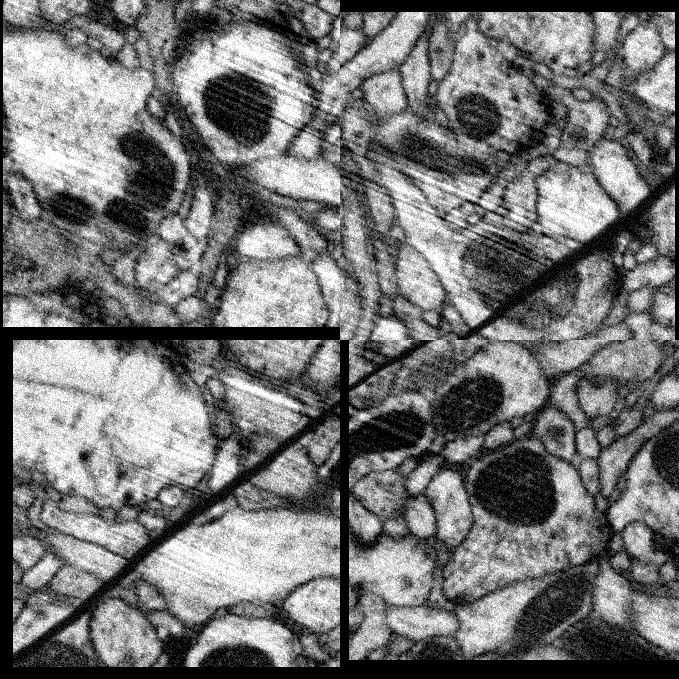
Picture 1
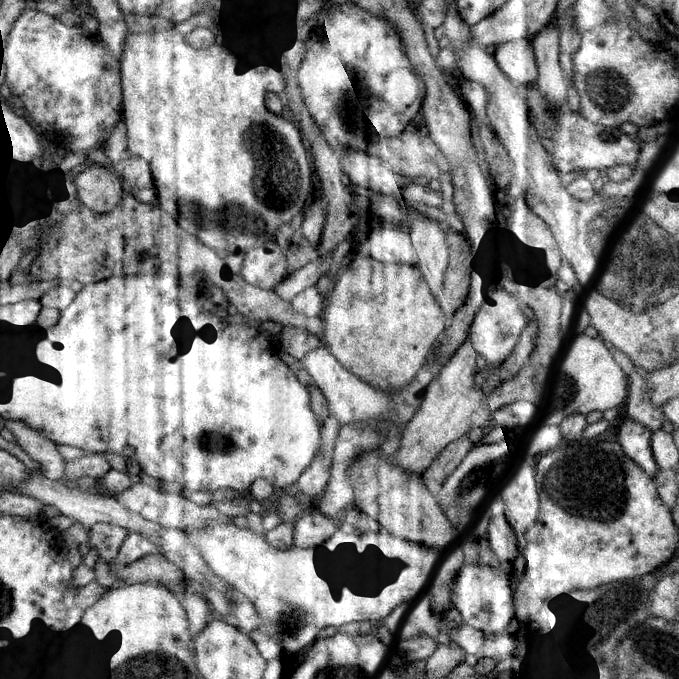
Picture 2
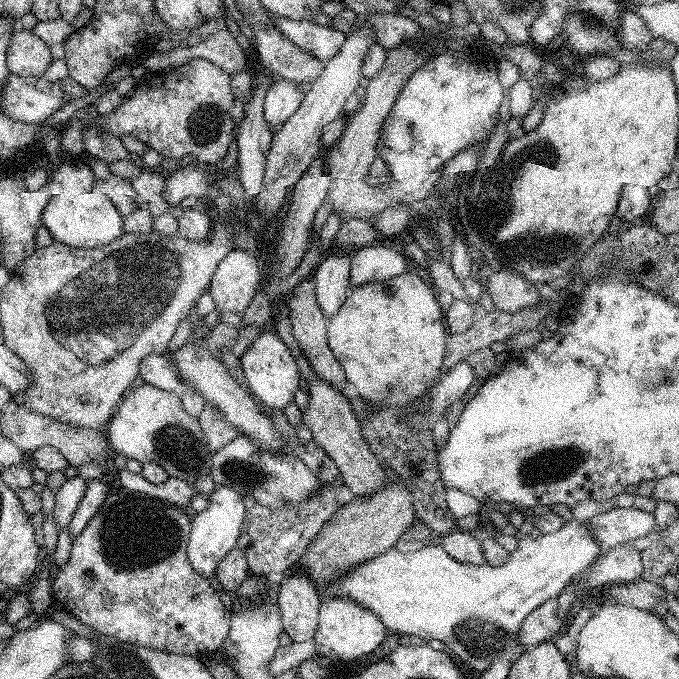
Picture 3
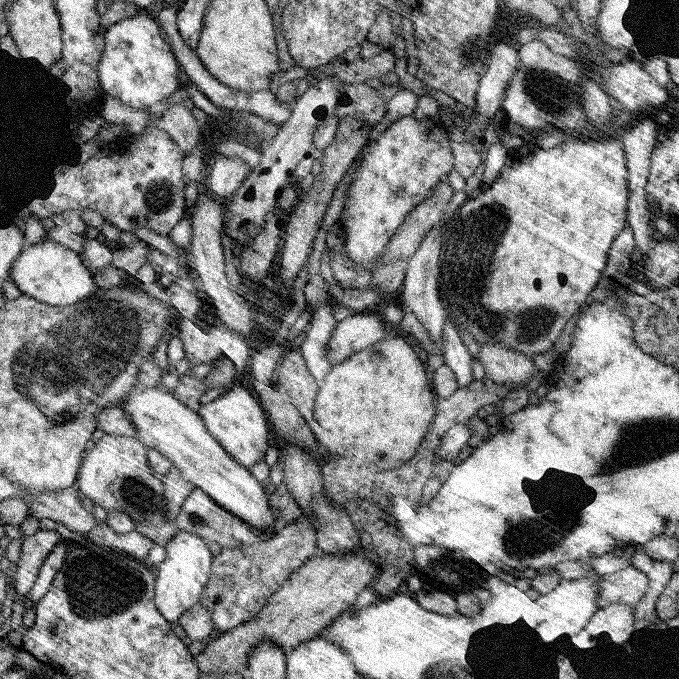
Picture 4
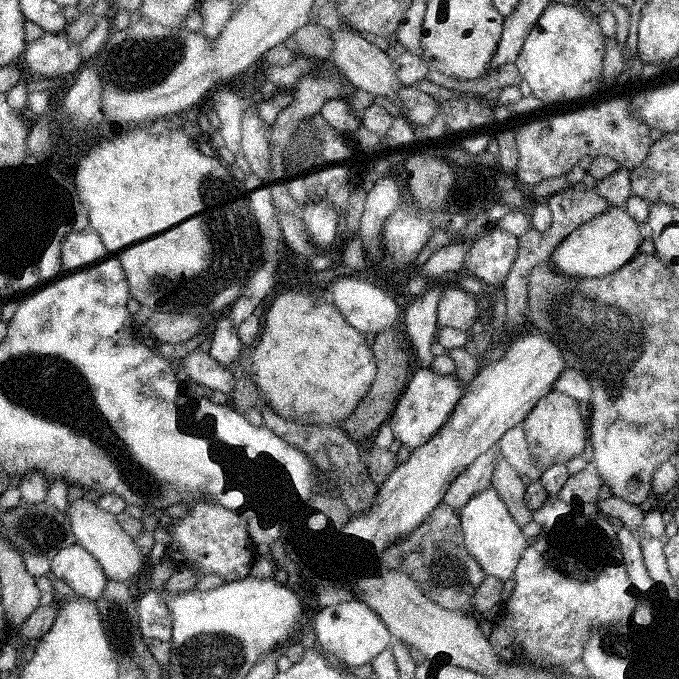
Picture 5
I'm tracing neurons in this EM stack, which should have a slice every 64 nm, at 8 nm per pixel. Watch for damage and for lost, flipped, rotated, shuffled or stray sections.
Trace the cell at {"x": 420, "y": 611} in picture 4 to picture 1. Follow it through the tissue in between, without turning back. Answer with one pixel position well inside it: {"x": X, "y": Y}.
{"x": 261, "y": 557}

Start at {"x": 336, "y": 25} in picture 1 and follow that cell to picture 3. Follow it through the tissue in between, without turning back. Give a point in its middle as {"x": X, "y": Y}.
{"x": 322, "y": 43}

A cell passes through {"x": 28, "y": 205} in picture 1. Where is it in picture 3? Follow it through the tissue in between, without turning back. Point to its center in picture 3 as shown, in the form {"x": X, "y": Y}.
{"x": 634, "y": 199}

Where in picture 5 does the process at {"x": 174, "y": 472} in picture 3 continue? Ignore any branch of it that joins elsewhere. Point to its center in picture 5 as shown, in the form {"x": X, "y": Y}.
{"x": 554, "y": 432}

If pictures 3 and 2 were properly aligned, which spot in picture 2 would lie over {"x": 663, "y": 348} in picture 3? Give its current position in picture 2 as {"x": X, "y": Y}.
{"x": 104, "y": 323}

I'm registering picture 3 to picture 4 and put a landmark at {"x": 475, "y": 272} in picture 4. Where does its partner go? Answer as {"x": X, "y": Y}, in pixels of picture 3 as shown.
{"x": 489, "y": 207}

